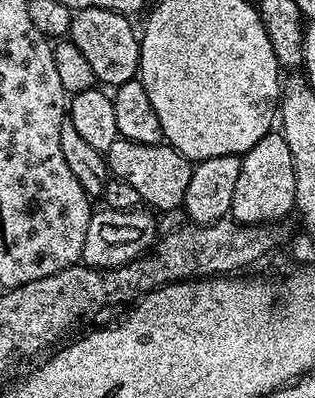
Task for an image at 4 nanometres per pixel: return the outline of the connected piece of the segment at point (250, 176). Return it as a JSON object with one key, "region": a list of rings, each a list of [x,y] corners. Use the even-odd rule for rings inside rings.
{"region":[[[271,133],[260,137],[252,149],[248,149],[242,156],[240,178],[236,180],[236,193],[232,193],[230,215],[235,223],[249,223],[251,225],[265,225],[285,220],[289,211],[296,207],[296,165],[292,161],[292,149],[288,149],[288,141],[284,141],[281,133]]]}

